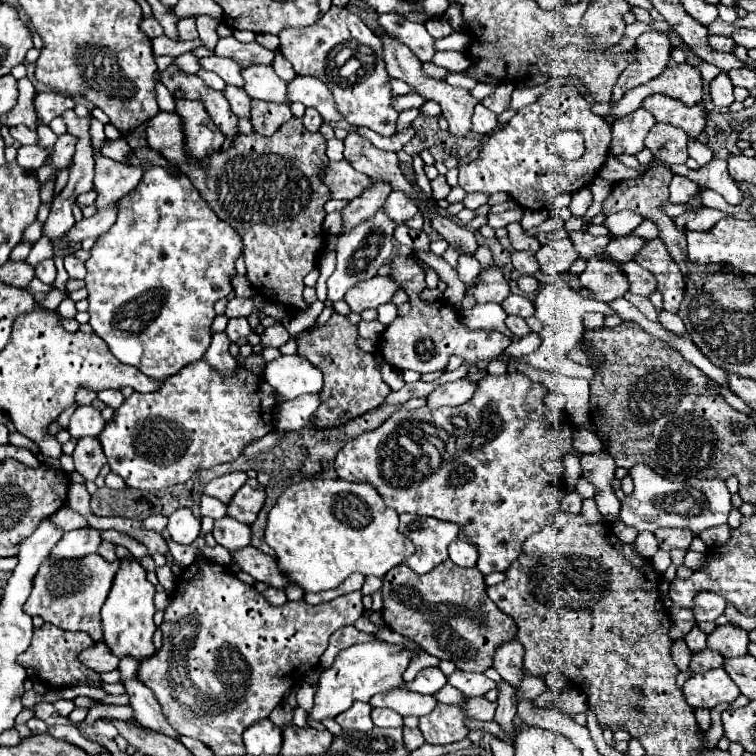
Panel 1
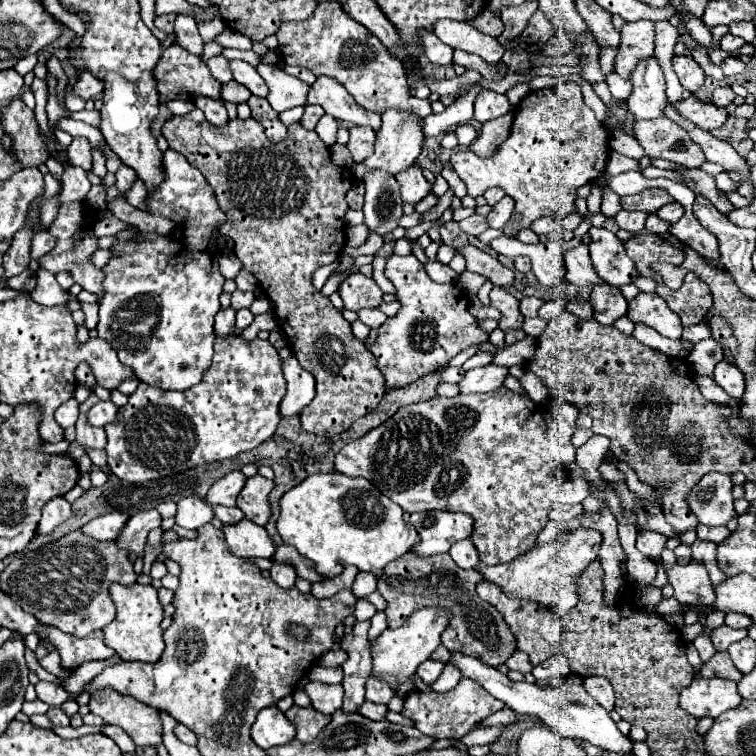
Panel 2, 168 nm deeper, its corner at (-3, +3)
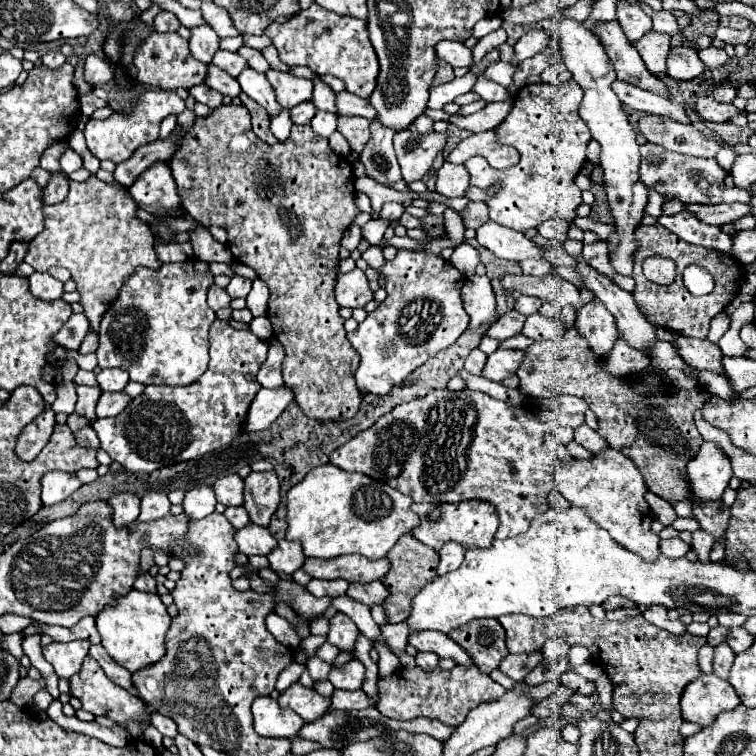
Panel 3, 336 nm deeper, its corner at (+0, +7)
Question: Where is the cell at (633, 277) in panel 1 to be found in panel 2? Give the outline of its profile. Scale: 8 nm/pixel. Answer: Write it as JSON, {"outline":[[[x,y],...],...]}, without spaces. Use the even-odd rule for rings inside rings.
{"outline":[[[589,228],[589,252],[595,272],[613,286],[625,286],[631,284],[639,272],[633,264],[633,260],[625,254],[623,244],[617,240],[617,236],[603,228]]]}

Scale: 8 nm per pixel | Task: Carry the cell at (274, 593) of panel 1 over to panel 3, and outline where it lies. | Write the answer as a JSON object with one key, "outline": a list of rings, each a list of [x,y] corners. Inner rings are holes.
{"outline":[[[280,540],[278,546],[268,554],[268,562],[272,570],[282,570],[286,574],[296,572],[302,568],[306,556],[302,554],[302,544],[290,542],[290,540]]]}

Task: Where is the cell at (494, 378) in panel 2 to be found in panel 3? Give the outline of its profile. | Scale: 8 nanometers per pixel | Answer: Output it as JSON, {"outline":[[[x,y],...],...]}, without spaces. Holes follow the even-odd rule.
{"outline":[[[498,348],[496,352],[492,352],[488,356],[488,362],[484,366],[484,376],[488,380],[502,382],[502,380],[506,380],[506,378],[516,374],[516,370],[520,368],[522,360],[524,360],[524,352],[522,350]]]}

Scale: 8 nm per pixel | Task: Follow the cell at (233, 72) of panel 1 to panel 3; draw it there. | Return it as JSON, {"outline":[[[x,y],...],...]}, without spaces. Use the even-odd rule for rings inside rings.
{"outline":[[[246,68],[240,76],[238,76],[238,82],[242,86],[242,92],[248,94],[252,100],[256,100],[262,108],[266,108],[268,116],[274,118],[278,116],[278,112],[282,112],[284,108],[276,102],[276,94],[274,94],[274,88],[272,84],[266,80],[264,74],[252,70],[252,68]]]}

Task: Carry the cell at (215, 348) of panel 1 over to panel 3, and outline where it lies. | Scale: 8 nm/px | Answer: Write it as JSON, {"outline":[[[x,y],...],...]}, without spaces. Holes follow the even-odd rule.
{"outline":[[[216,284],[210,286],[210,292],[208,292],[208,304],[212,310],[218,310],[218,308],[228,308],[230,306],[230,296],[224,288],[218,288]]]}

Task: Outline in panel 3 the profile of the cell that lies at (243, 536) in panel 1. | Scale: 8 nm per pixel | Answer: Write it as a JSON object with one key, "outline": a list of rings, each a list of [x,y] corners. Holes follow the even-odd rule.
{"outline":[[[250,524],[236,532],[238,550],[246,556],[268,556],[276,548],[276,540],[268,528]]]}

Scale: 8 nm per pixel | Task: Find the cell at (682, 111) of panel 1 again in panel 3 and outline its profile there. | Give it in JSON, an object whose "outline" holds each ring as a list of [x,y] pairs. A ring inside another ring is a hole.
{"outline":[[[704,96],[704,98],[698,98],[696,112],[700,118],[704,118],[708,122],[728,122],[730,118],[742,114],[744,110],[738,110],[734,104],[714,102],[710,96]]]}

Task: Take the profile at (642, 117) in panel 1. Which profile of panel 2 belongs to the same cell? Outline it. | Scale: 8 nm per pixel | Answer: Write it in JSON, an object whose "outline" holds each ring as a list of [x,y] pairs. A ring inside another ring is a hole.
{"outline":[[[655,56],[643,60],[631,78],[633,92],[627,100],[629,112],[635,120],[651,120],[663,116],[667,94],[665,94],[665,76],[655,60]]]}

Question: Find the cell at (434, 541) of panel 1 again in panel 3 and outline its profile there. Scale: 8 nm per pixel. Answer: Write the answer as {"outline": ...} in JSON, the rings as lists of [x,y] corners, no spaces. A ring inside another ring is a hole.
{"outline":[[[464,500],[456,504],[412,504],[412,510],[420,516],[420,526],[412,530],[412,536],[434,550],[440,550],[446,542],[458,542],[464,548],[490,548],[498,530],[496,508],[484,500]]]}

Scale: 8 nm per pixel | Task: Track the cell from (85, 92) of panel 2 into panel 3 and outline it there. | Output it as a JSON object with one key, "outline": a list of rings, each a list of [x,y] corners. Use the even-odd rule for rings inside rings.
{"outline":[[[90,54],[84,62],[88,62],[84,66],[84,80],[92,86],[98,86],[98,84],[106,84],[112,80],[114,76],[114,70],[110,66],[110,62],[102,56],[96,56],[96,54]]]}

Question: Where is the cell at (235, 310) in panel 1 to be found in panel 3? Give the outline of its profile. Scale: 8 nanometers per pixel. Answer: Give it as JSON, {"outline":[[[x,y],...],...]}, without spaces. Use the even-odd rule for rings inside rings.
{"outline":[[[232,276],[230,284],[226,286],[230,298],[246,298],[248,292],[250,292],[250,288],[252,288],[252,280],[240,278],[240,276]]]}

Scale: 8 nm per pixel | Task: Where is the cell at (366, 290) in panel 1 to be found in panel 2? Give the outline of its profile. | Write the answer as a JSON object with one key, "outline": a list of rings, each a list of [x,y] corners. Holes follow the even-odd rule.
{"outline":[[[351,274],[339,290],[343,304],[347,310],[361,310],[361,308],[375,308],[381,304],[383,292],[375,284],[373,278],[367,278],[363,274]]]}

